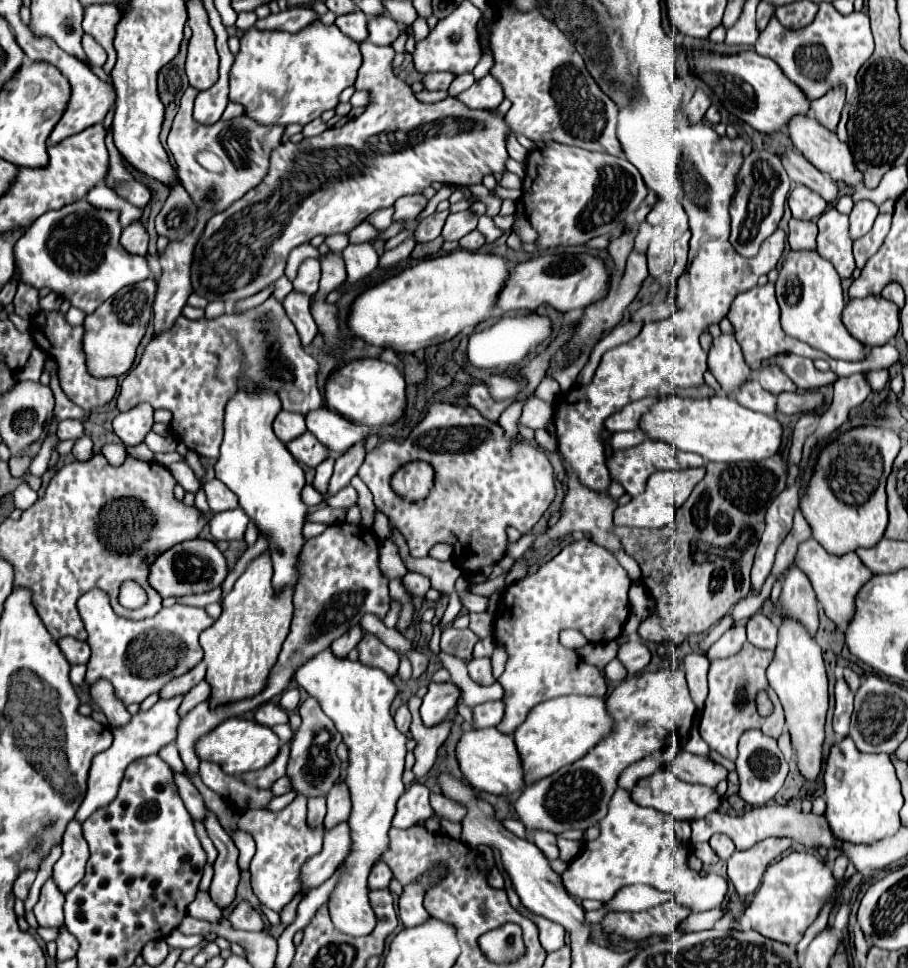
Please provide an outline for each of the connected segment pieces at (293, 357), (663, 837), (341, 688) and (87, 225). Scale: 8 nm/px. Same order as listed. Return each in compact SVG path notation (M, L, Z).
M273 297L247 313L229 313L211 321L191 321L181 315L169 331L147 343L139 365L133 367L121 383L117 409L129 411L143 401L147 401L153 409L169 409L173 413L171 429L181 437L181 441L197 455L217 459L223 439L223 411L229 397L237 389L251 389L257 385L277 391L285 411L305 415L323 407L323 397L317 387L317 361L305 353L293 323L283 311L283 305Z
M619 787L609 801L607 815L599 821L599 837L585 843L579 857L575 857L561 873L561 883L571 897L597 899L601 903L609 903L625 885L643 883L669 893L693 911L709 911L719 907L727 895L727 879L712 874L705 879L699 877L693 869L689 869L685 851L689 859L691 849L689 845L685 849L685 843L677 841L670 815L639 807L631 801L629 791Z
M331 649L309 659L295 673L297 683L313 697L319 699L321 709L335 723L349 749L347 787L351 793L353 811L349 817L351 827L351 851L343 865L339 865L339 881L327 899L331 921L345 935L363 937L375 929L375 913L369 905L367 877L371 867L381 861L381 853L389 845L389 829L393 813L397 811L397 799L405 791L401 781L405 769L405 743L407 737L395 727L389 707L397 695L397 685L391 677L385 677L381 669L361 665L359 661L337 659Z
M75 201L69 203L57 211L43 213L33 225L27 229L27 233L15 243L15 273L11 281L15 285L33 285L35 289L47 287L53 293L67 299L73 307L81 309L85 315L93 313L101 303L105 303L111 295L115 295L125 285L135 285L139 281L145 281L151 271L147 267L145 257L137 257L127 253L119 245L121 237L121 223L119 223L119 211L109 209L97 209L89 201Z

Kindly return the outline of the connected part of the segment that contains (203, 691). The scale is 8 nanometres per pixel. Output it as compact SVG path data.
M207 681L197 683L197 685L195 685L187 695L185 695L185 699L183 699L181 707L179 707L179 715L181 715L181 717L185 717L185 715L195 707L195 705L199 705L201 701L205 701L209 695L211 695L209 683L207 683Z

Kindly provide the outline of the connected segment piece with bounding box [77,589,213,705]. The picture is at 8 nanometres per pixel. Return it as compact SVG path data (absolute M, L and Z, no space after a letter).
M101 589L87 591L77 605L89 633L87 643L93 651L87 663L87 683L91 685L101 677L111 681L117 697L125 705L141 703L151 693L161 691L171 679L193 669L203 659L199 633L213 625L205 609L187 605L163 607L155 617L131 621L113 611L109 595Z

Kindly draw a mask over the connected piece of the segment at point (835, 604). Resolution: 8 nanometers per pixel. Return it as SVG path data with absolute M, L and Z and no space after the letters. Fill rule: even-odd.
M807 539L807 541L799 543L797 553L795 553L795 567L799 567L801 571L807 573L807 577L817 593L817 599L825 609L825 615L843 629L853 617L857 591L861 589L861 585L865 585L865 581L869 581L869 577L873 573L861 563L861 559L855 553L845 553L845 557L829 555L815 539Z

